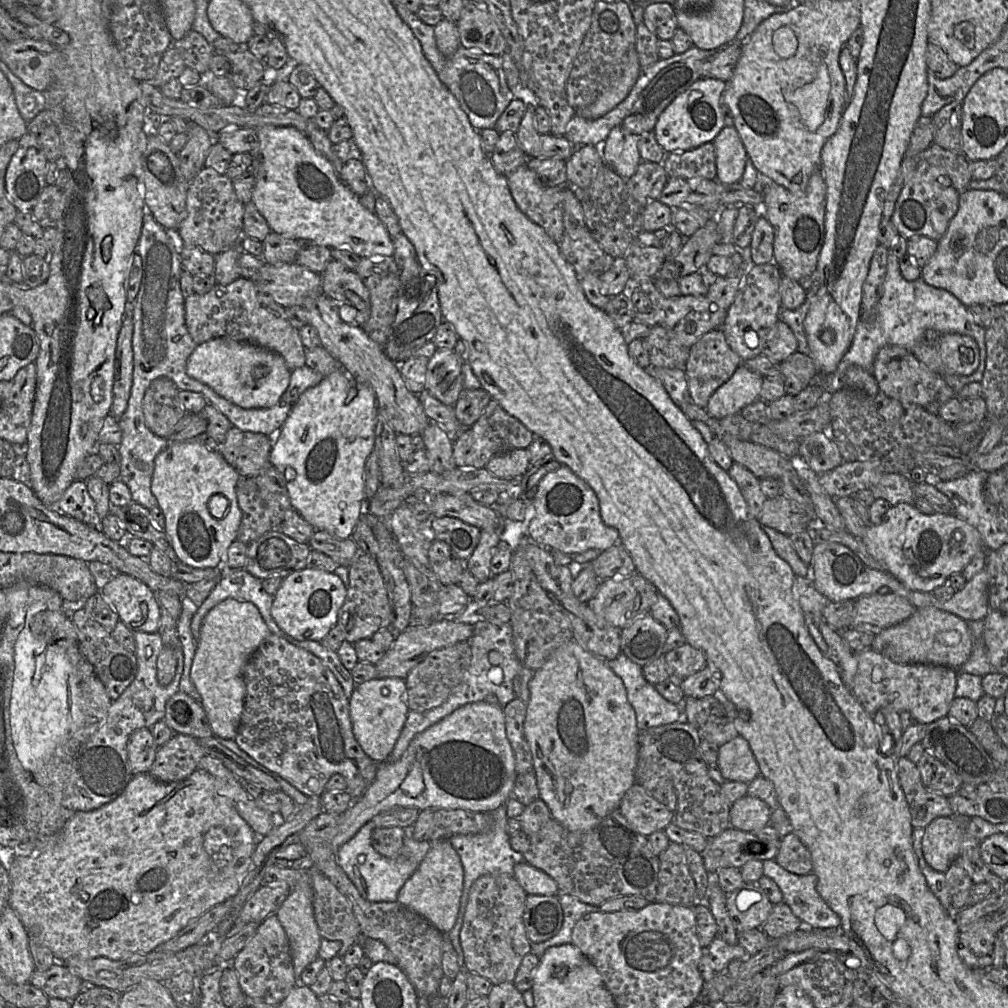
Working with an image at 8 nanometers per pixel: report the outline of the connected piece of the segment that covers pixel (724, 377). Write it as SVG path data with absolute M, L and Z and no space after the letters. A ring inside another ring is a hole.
M713 329L704 334L691 348L684 367L691 401L705 409L712 394L724 384L743 363L730 348L722 329Z

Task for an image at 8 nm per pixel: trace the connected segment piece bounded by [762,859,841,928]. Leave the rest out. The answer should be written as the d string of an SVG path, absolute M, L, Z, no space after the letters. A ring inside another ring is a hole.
M774 859L762 862L763 875L775 881L783 902L805 927L840 928L840 917L816 891L817 877L813 872L799 875L785 870Z

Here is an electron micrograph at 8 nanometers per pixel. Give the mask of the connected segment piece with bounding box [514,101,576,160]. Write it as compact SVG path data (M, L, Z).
M535 102L527 104L521 123L514 133L518 146L528 158L567 160L576 148L564 136L540 134L534 128Z

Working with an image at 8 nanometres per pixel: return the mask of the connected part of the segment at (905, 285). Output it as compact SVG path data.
M888 252L887 271L883 283L883 294L876 305L876 314L872 322L861 319L857 324L853 340L848 350L840 360L837 369L830 375L822 376L817 372L818 382L826 394L831 394L841 387L841 377L851 365L856 365L871 373L878 351L885 345L898 345L911 351L916 343L926 341L927 330L934 330L938 334L961 334L972 337L980 351L978 368L968 376L939 375L956 394L971 382L981 383L986 366L986 329L976 325L963 305L950 292L928 285L922 278L907 281L903 278L899 268L899 259Z

